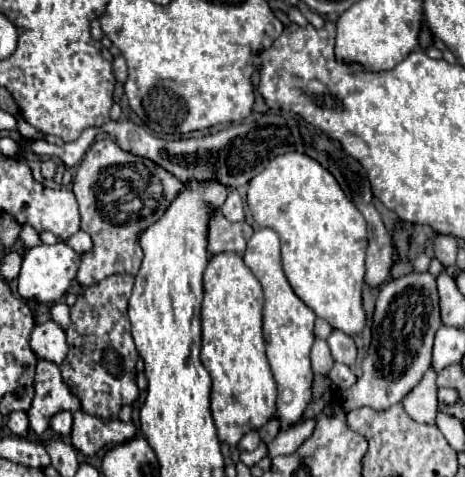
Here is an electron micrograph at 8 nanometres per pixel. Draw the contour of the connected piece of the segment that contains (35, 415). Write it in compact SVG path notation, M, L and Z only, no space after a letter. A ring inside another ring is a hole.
M37 361L37 373L35 373L35 397L27 411L31 429L41 435L55 413L59 411L79 411L79 399L67 389L59 365L51 361Z

